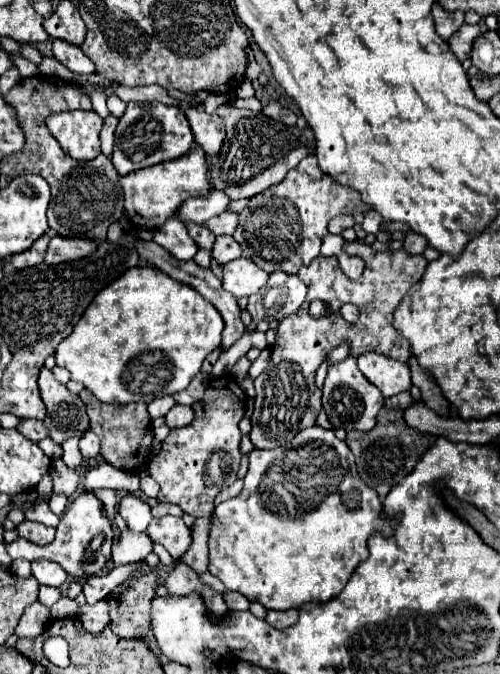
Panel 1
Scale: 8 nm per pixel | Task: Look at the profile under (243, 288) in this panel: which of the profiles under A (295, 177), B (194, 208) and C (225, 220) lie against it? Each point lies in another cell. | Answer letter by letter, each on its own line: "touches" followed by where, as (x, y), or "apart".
A: touches (255, 263)
B: apart
C: apart

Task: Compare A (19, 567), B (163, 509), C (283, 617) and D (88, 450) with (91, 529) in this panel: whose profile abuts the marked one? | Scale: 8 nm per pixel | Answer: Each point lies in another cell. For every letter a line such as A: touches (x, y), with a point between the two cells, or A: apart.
A: touches (23, 558)
B: apart
C: apart
D: apart

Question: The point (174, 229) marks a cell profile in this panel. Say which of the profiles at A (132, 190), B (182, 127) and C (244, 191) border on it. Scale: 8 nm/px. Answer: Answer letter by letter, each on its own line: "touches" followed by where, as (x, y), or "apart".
A: touches (165, 221)
B: apart
C: apart

